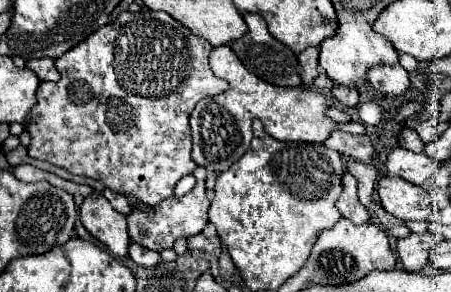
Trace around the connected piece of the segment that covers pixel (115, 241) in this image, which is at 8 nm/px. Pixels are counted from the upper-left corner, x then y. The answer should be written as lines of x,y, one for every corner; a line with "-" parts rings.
95,191
95,195
87,197
79,209
79,217
83,227
99,239
109,251
117,257
125,257
129,249
129,233
125,215
117,213
109,201

